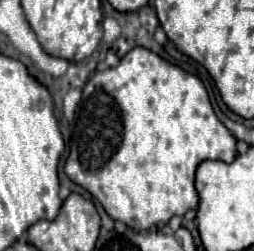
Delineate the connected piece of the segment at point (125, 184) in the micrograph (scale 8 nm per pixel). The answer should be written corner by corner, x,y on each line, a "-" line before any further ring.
132,48
116,66
96,70
82,88
82,102
64,172
72,182
86,188
110,218
136,230
148,230
150,226
166,224
174,214
184,216
186,210
198,206
194,172
200,162
232,162
236,154
236,138
216,118
202,80
166,62
152,50

